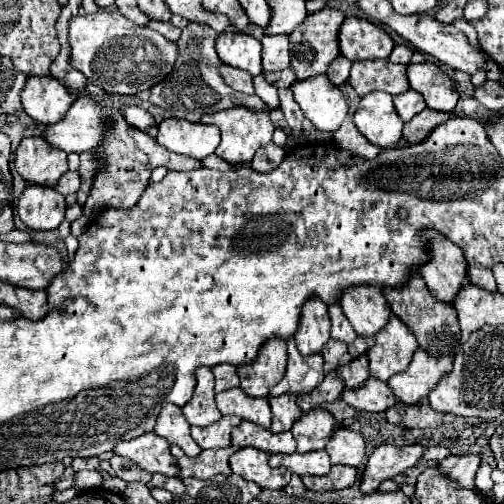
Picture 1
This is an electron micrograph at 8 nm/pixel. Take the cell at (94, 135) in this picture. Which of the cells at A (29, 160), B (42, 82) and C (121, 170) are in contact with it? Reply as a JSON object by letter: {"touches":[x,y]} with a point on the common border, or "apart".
{"A":{"touches":[53,146]},"B":{"touches":[61,118]},"C":{"touches":[100,140]}}

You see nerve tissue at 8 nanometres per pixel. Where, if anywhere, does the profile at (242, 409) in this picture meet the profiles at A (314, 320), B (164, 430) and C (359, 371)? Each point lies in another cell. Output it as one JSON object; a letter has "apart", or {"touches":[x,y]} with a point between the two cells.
{"A":"apart","B":"apart","C":"apart"}

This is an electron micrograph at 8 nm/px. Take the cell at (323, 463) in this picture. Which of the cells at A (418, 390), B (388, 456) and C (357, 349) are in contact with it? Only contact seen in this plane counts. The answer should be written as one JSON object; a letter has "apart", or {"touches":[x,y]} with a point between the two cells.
{"A":"apart","B":"apart","C":"apart"}

